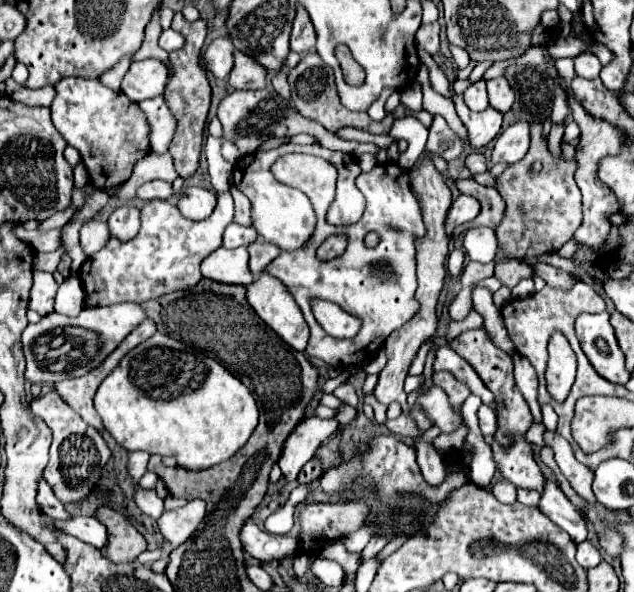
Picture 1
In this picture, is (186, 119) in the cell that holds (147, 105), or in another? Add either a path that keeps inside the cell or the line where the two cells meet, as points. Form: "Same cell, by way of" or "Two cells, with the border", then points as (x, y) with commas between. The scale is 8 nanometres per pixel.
Two cells, with the border (163, 95), (166, 105), (177, 119), (176, 132), (169, 146), (169, 153)

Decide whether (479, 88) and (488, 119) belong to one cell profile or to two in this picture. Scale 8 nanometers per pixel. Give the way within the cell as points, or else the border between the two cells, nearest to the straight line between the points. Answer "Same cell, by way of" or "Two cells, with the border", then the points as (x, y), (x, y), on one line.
Two cells, with the border (463, 95), (464, 103), (467, 105), (467, 108), (469, 110), (472, 110), (473, 112), (482, 112), (483, 110), (486, 110), (488, 107), (490, 107)

